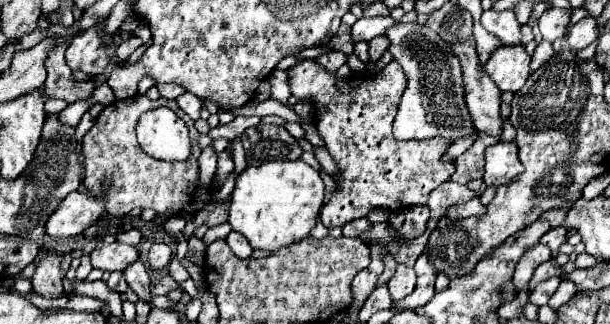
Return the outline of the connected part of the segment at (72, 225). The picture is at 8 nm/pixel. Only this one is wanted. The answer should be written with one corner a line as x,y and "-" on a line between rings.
78,189
60,201
56,211
48,217
44,231
46,231
46,235
56,237
56,239
76,237
84,229
94,225
102,213
104,213
102,201
86,195
86,191

